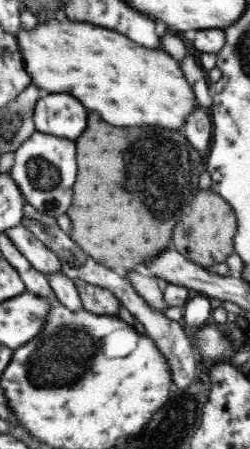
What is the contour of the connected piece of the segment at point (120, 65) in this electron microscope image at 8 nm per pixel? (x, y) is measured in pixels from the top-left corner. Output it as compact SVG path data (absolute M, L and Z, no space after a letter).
M43 16L31 29L20 28L16 44L31 84L48 93L68 93L114 127L160 125L178 129L198 107L180 66L166 53L138 47L124 35L66 17Z

